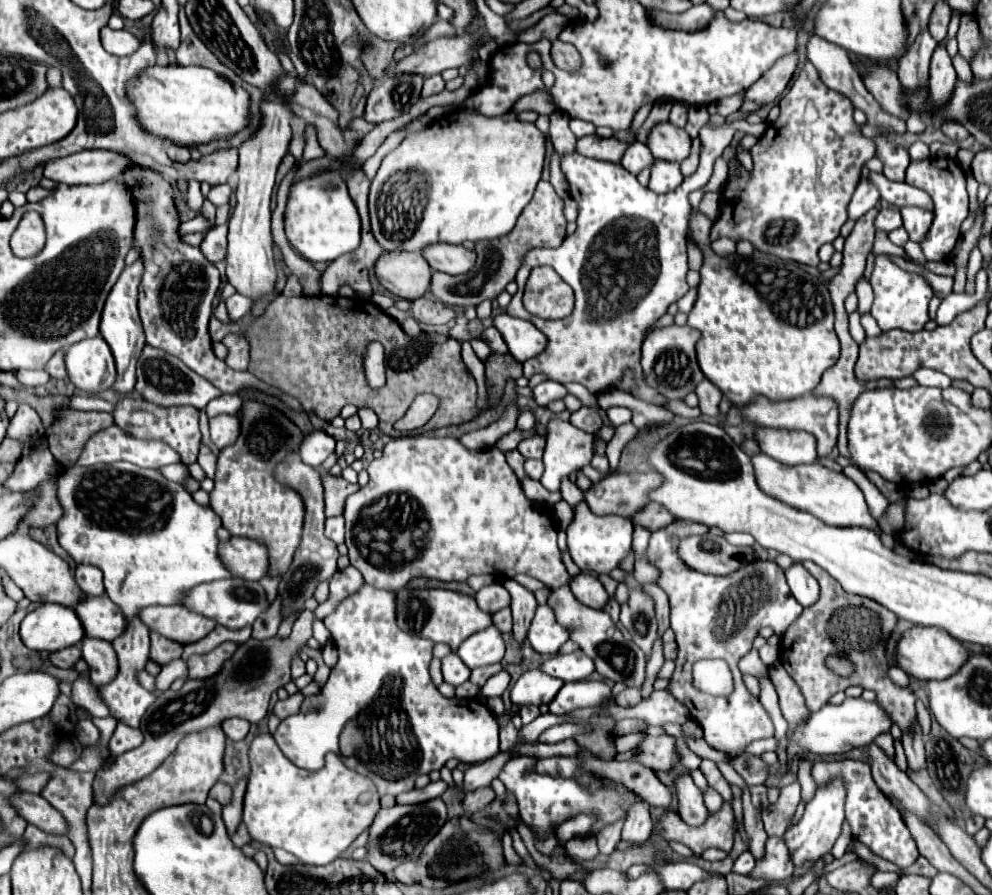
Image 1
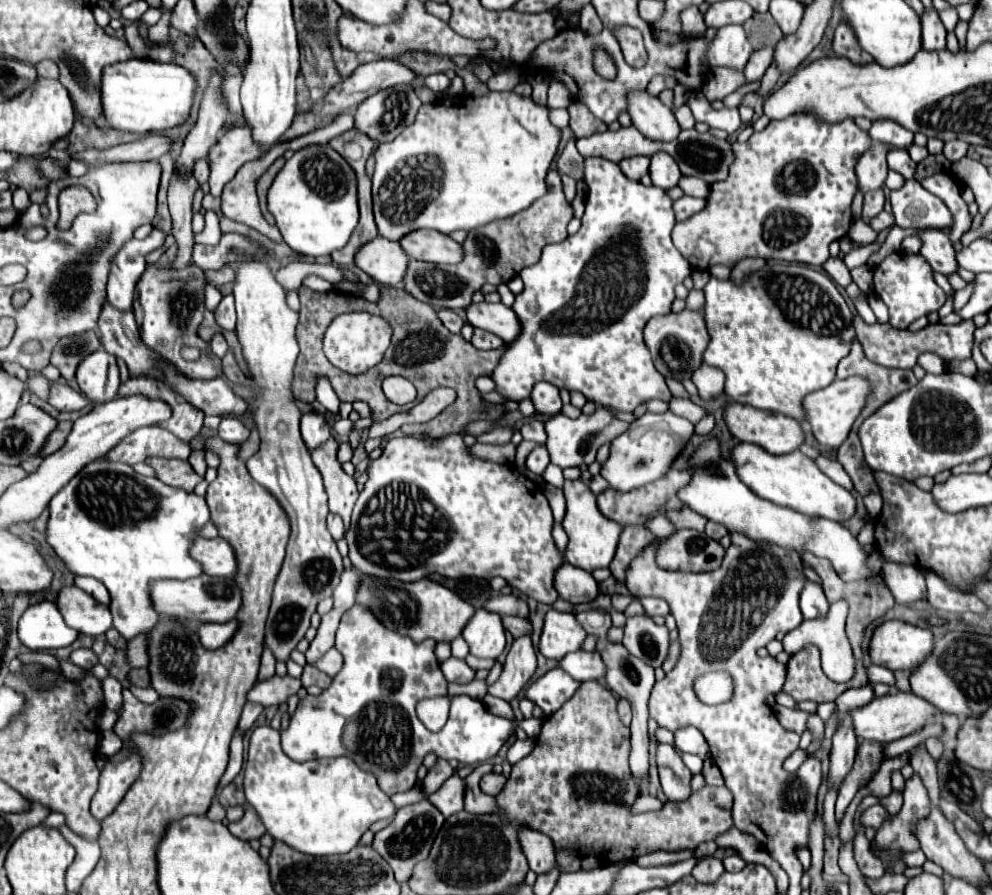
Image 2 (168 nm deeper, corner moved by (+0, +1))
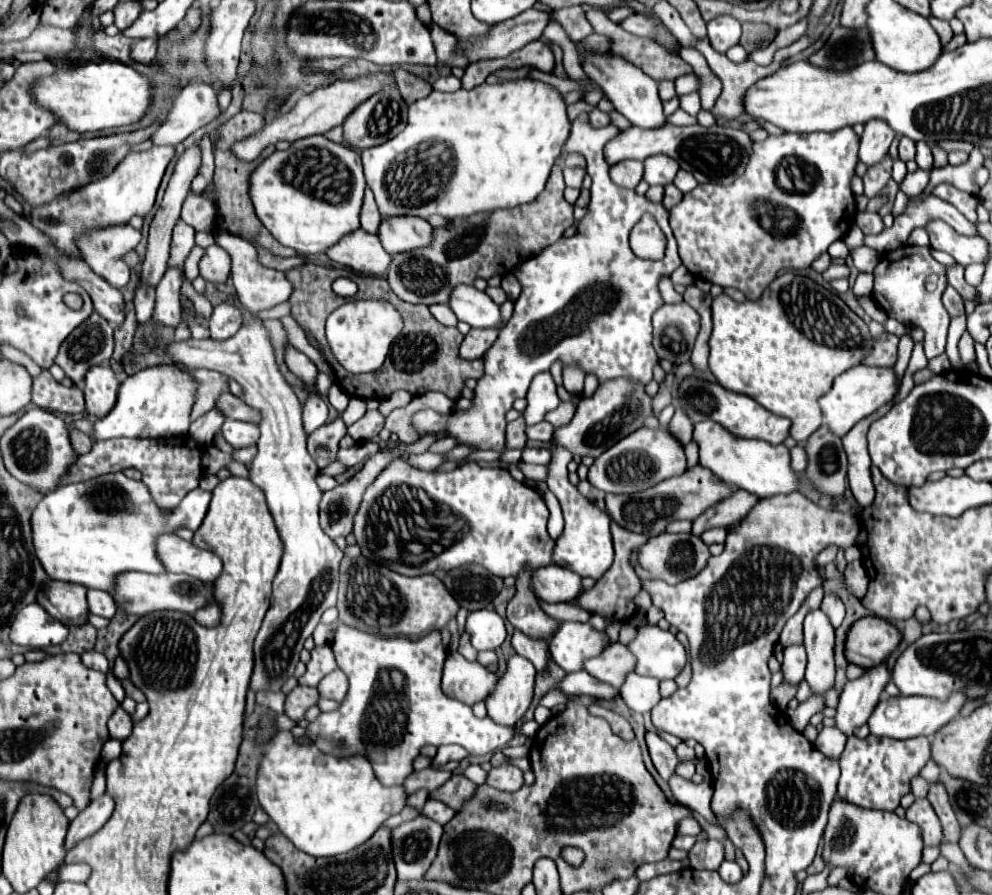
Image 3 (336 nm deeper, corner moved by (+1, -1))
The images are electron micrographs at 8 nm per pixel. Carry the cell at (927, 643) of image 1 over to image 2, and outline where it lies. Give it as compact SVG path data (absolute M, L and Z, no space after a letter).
M885 621L873 633L869 655L875 665L891 671L915 671L933 651L935 637L929 629L903 621Z

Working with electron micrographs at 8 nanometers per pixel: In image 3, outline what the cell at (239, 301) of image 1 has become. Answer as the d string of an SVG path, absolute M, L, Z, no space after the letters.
M222 303L214 307L212 319L210 319L212 339L218 339L218 341L228 339L232 333L236 333L236 329L240 329L240 325L242 325L242 311L234 303Z

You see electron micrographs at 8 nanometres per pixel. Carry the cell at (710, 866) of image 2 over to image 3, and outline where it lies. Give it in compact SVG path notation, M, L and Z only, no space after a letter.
M698 841L688 851L688 859L694 869L718 869L724 861L724 847L720 841Z

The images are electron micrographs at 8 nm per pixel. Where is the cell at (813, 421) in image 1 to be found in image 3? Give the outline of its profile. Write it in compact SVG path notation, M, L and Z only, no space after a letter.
M856 365L834 379L832 389L820 397L820 407L824 413L824 425L832 429L838 437L846 435L860 419L874 413L878 407L888 403L898 393L898 377L894 369L872 369L868 365Z

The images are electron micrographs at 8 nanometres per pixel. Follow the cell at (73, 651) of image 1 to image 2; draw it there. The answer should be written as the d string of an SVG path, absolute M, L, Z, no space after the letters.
M77 649L77 651L73 651L73 653L71 653L69 661L71 661L71 663L75 663L77 667L81 667L81 669L89 671L89 669L97 663L97 657L95 657L95 653L93 653L91 649Z

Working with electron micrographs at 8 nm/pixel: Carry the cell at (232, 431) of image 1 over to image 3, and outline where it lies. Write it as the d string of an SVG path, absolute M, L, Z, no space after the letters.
M226 419L222 425L222 435L232 447L240 449L240 447L256 445L260 437L260 429L256 423L242 423L236 419Z

